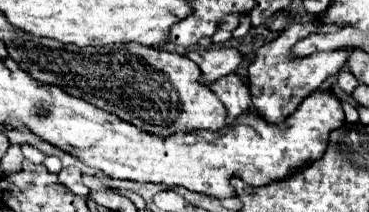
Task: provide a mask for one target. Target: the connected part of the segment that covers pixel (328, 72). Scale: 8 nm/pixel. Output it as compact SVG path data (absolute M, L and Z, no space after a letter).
M314 22L308 24L290 24L276 40L260 46L256 50L256 58L248 66L248 82L250 82L250 96L252 96L252 108L258 112L260 118L264 118L270 124L278 124L286 120L298 104L328 78L342 70L344 62L350 56L350 50L334 50L334 52L316 52L308 58L296 58L290 54L290 46L304 38L304 34L316 32L318 26Z

